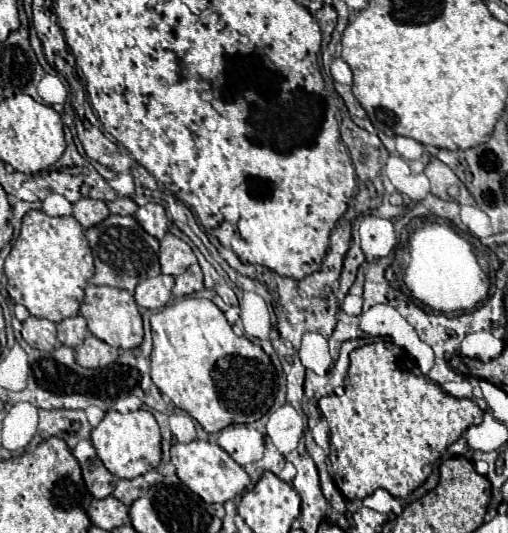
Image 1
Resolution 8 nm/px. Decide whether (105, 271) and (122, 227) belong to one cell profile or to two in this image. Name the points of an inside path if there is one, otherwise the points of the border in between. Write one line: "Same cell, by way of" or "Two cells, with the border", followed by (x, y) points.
Same cell, by way of (120, 252)

